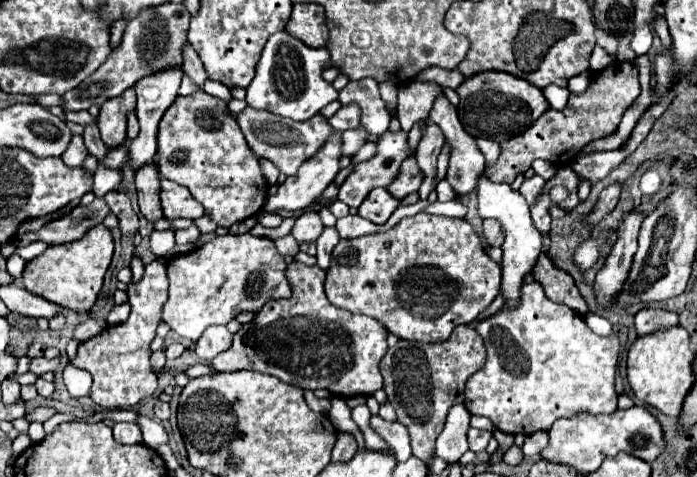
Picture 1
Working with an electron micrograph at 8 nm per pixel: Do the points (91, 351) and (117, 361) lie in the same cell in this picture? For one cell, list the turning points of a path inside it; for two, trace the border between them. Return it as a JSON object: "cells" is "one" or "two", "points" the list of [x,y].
{"cells":"one","points":[[98,348]]}

